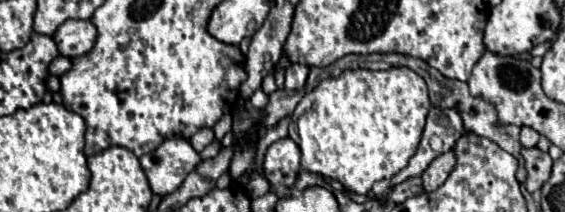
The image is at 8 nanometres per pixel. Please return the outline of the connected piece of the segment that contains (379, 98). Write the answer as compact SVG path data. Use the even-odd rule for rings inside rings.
M390 68L390 70L346 70L340 78L328 78L318 84L316 90L308 92L296 106L292 114L292 122L296 124L296 132L300 136L300 150L302 150L302 170L310 174L322 174L326 178L338 180L344 188L354 194L366 196L372 186L380 180L388 180L398 174L408 160L414 156L426 114L430 110L428 88L426 82L412 72L410 68Z

